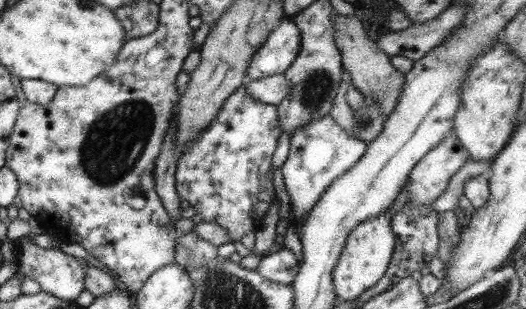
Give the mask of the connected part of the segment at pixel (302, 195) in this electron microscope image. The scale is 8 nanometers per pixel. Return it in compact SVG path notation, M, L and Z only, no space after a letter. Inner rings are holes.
M331 116L304 124L290 136L290 147L285 162L280 166L284 188L293 214L300 217L311 211L316 200L325 193L328 184L351 168L365 152L364 141L347 134Z

